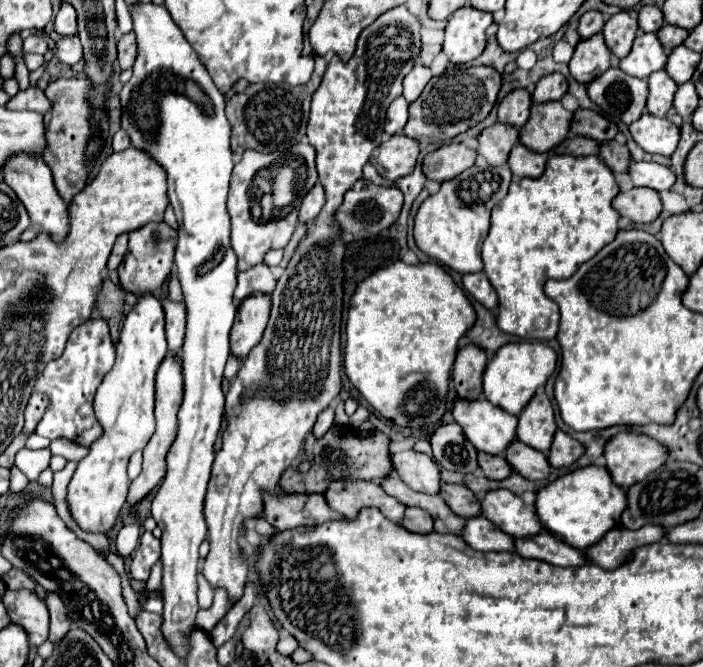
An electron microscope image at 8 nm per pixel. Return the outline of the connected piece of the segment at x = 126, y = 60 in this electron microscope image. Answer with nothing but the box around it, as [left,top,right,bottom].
[118,32,136,70]

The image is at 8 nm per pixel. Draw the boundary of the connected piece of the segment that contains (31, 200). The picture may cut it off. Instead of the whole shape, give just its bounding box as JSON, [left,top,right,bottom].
[4,154,70,242]

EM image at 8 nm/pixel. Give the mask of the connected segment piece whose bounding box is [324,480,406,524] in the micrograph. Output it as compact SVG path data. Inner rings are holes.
M336 480L330 484L324 494L326 502L332 510L346 518L358 516L362 508L378 508L388 520L400 524L406 506L396 498L388 496L380 484L376 482L342 482Z

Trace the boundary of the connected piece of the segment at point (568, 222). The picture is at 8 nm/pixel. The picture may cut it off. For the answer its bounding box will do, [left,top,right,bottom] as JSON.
[482,156,620,340]

